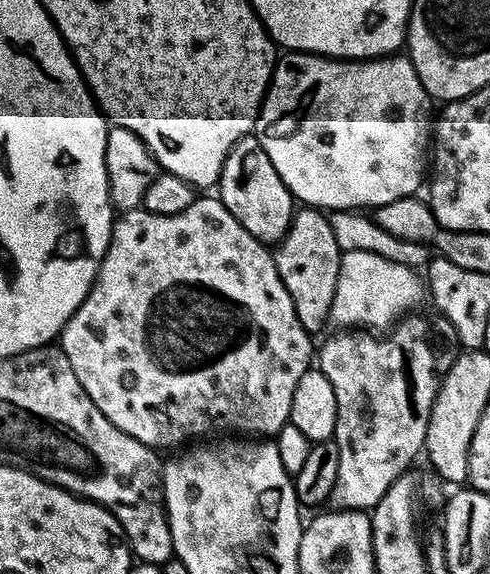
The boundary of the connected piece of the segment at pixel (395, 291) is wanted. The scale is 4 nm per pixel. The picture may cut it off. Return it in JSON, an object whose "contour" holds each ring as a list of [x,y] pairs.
{"contour":[[[371,251],[341,252],[330,321],[344,331],[357,327],[364,331],[384,331],[395,326],[405,315],[419,310],[416,308],[425,297],[426,285],[417,270],[402,263],[390,263],[390,259],[382,259],[382,255],[374,255]]]}

